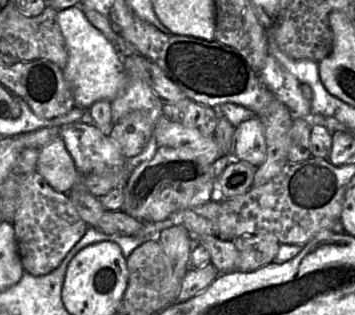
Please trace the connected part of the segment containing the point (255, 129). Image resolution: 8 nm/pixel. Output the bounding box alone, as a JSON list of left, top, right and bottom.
[233,116,266,166]

